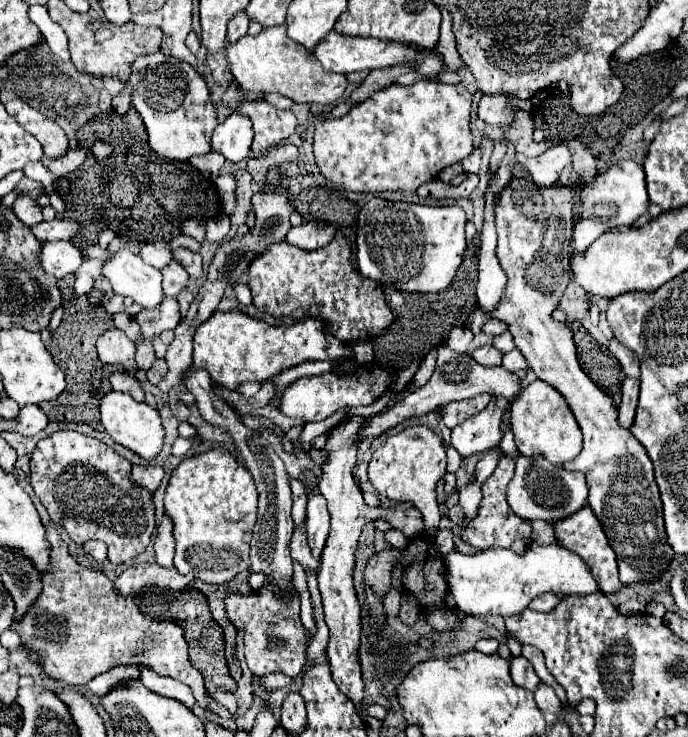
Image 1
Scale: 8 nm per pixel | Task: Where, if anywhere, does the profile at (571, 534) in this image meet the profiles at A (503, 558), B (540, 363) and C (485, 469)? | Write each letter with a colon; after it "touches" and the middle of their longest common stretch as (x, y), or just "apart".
A: touches (582, 560)
B: touches (607, 541)
C: apart

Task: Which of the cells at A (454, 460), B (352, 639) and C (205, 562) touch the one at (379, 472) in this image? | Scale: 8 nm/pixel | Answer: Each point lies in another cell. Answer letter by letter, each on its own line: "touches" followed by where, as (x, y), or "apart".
A: touches (446, 459)
B: touches (419, 513)
C: apart

